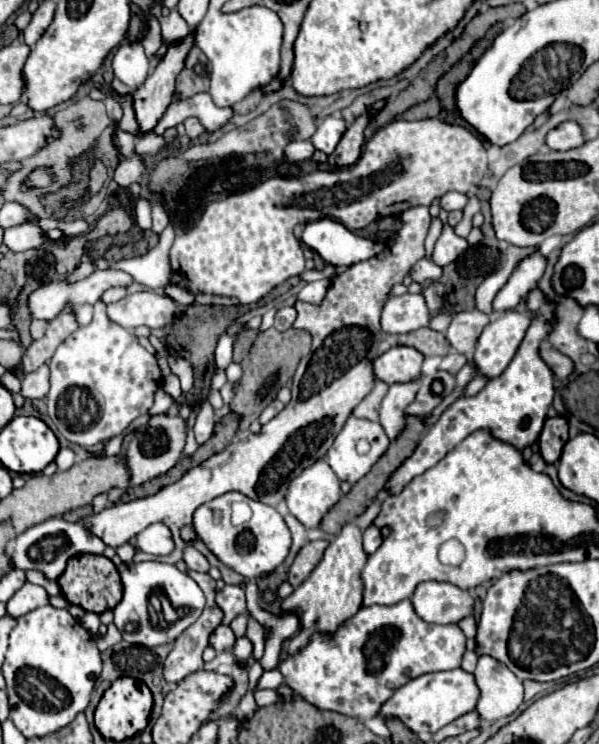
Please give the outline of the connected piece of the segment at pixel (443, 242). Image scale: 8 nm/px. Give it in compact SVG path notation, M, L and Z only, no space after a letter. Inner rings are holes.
M440 210L439 218L444 224L444 230L442 230L440 238L436 240L436 246L432 252L432 262L438 266L446 266L446 264L454 262L468 248L468 242L464 238L456 236L454 230L448 226L448 213L446 211Z

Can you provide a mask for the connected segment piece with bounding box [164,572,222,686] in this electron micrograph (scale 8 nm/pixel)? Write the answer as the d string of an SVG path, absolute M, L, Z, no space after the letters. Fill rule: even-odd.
M188 572L188 576L190 578L194 578L196 580L196 584L202 588L202 592L206 594L206 608L204 608L204 612L202 612L202 616L174 642L174 648L172 648L172 652L168 654L168 658L166 658L166 662L164 662L164 678L172 684L172 686L176 686L176 684L180 684L188 674L192 674L192 672L198 672L202 666L204 666L204 660L202 660L202 650L208 646L208 638L210 638L210 634L214 632L214 628L222 622L222 612L220 612L220 608L216 606L216 602L214 602L214 594L216 594L216 582L210 578L210 574L200 574L200 572Z

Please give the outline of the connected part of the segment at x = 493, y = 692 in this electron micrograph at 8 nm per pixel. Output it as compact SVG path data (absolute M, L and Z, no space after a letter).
M480 656L474 676L480 688L476 710L484 720L506 718L518 710L524 688L506 664L494 660L492 656Z

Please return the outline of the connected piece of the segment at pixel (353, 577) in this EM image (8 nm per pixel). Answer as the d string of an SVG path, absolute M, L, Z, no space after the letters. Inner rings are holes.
M346 524L342 532L330 542L330 546L324 552L324 558L314 568L314 572L288 598L280 602L282 612L292 612L300 620L298 634L286 642L286 652L290 656L306 648L316 632L332 636L348 618L352 618L360 610L364 592L360 572L366 564L366 558L368 556L362 550L362 532L356 524Z

